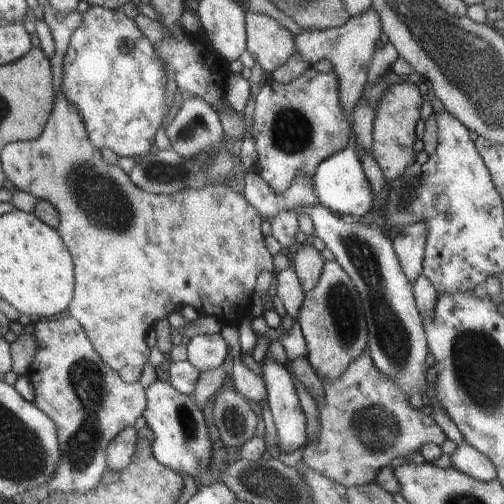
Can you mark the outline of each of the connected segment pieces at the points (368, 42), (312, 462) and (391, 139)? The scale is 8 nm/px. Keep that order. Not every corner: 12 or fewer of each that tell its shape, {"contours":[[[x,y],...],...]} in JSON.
{"contours":[[[378,11],[341,27],[302,32],[295,52],[309,66],[332,62],[350,115],[384,39]],[[368,351],[323,382],[302,460],[342,486],[374,482],[447,436]],[[418,81],[388,87],[370,154],[386,180],[415,161],[424,96]]]}

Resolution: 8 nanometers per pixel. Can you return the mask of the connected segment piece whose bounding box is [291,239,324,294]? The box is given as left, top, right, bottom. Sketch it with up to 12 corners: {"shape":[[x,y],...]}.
{"shape":[[311,239],[291,256],[305,294],[316,286],[324,261]]}

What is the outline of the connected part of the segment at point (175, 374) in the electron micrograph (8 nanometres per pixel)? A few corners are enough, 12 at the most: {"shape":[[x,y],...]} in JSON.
{"shape":[[172,362],[147,388],[155,455],[194,479],[210,462],[200,369]]}

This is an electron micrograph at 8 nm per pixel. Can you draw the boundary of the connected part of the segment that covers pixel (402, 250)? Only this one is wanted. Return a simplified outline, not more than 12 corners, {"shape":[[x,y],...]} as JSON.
{"shape":[[424,223],[402,228],[393,241],[398,264],[414,288],[423,274]]}

